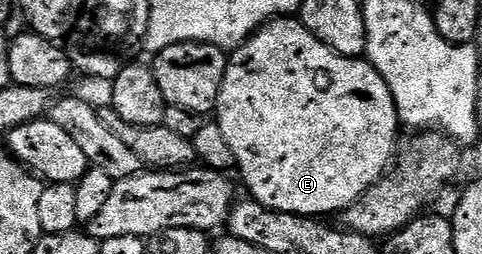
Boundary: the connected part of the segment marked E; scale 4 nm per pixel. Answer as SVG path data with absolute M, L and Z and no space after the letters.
M279 16L266 23L257 34L242 43L233 51L229 59L226 75L222 81L222 91L218 97L216 107L216 121L228 139L232 152L236 159L237 169L242 169L242 178L250 189L249 197L270 210L279 210L285 214L300 214L303 216L326 216L322 214L334 214L346 210L349 206L360 201L366 195L366 191L374 186L382 178L387 170L391 169L396 158L398 146L398 126L400 119L398 109L394 103L392 92L386 81L380 76L380 72L369 61L362 58L349 58L340 56L332 48L328 48L304 24L294 16Z

